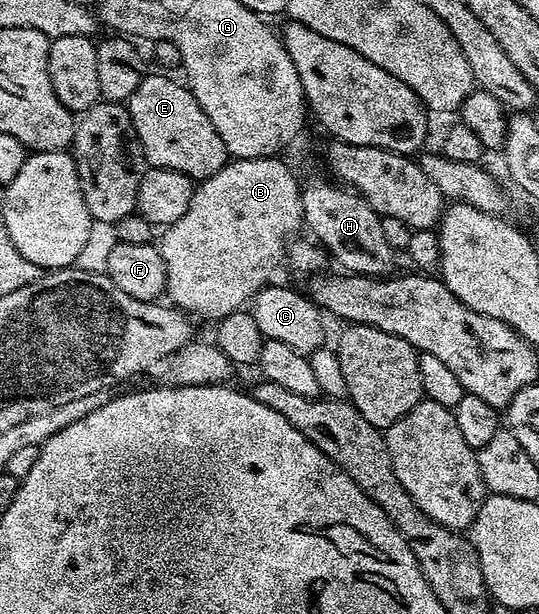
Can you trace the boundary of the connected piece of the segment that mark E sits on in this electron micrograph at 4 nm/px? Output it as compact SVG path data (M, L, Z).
M149 72L142 83L138 83L138 91L126 102L145 162L153 169L178 171L196 183L213 177L230 160L226 144L187 84L179 81L179 85L172 78L175 76L155 72Z

